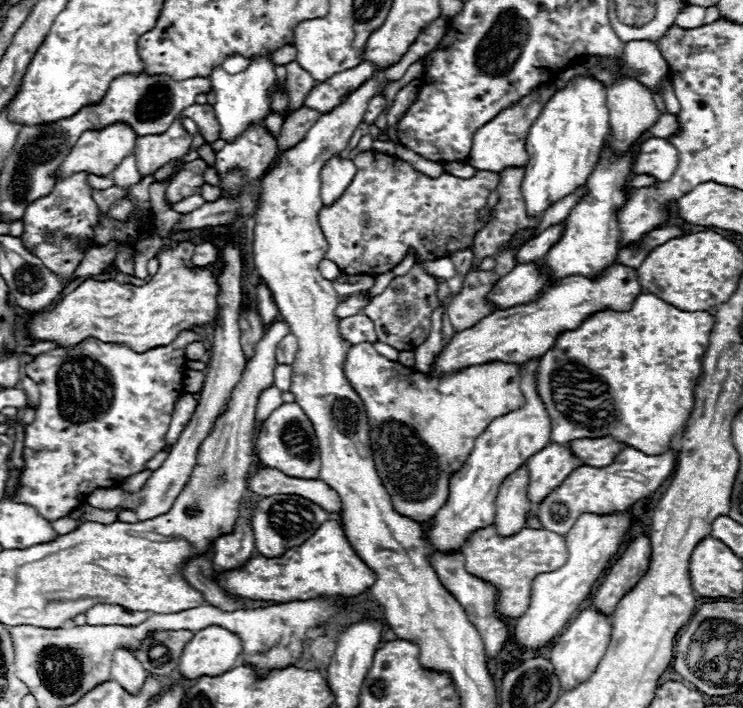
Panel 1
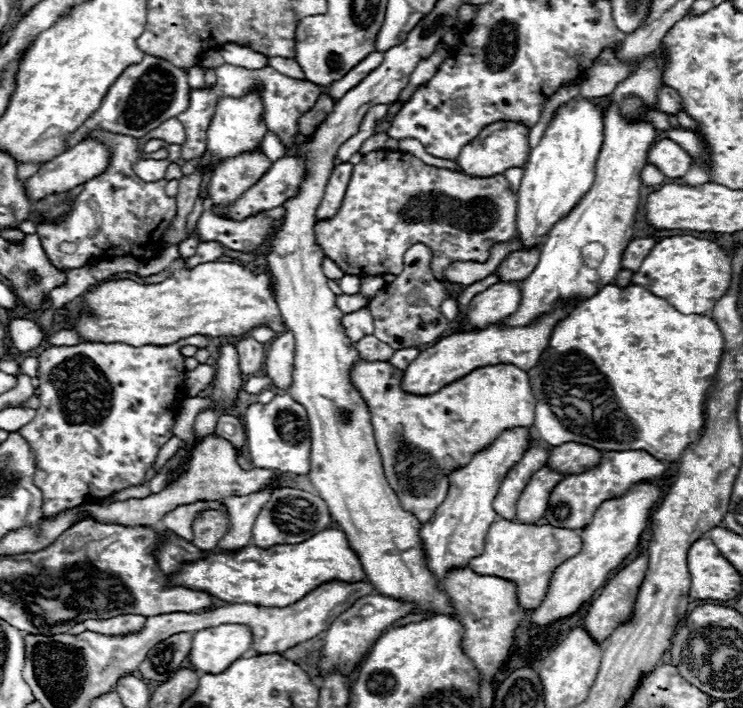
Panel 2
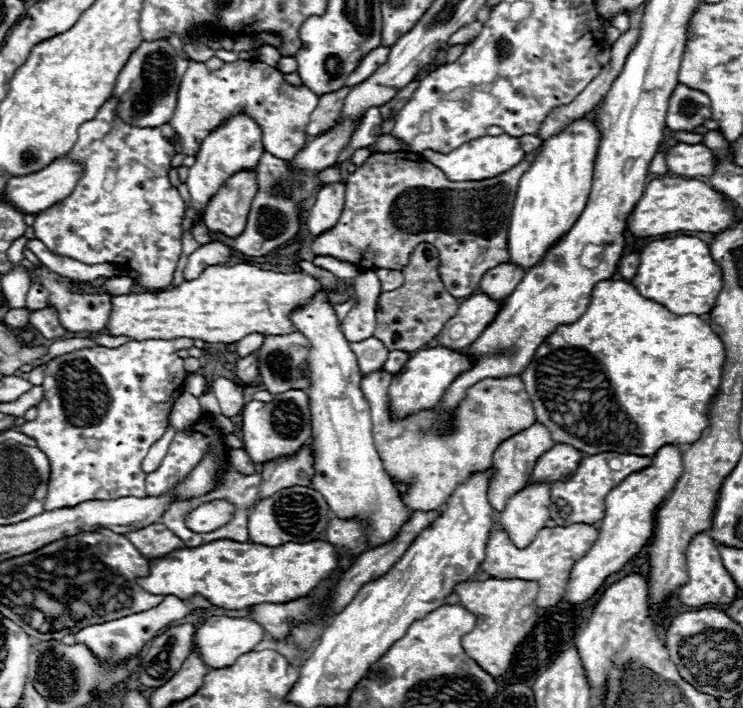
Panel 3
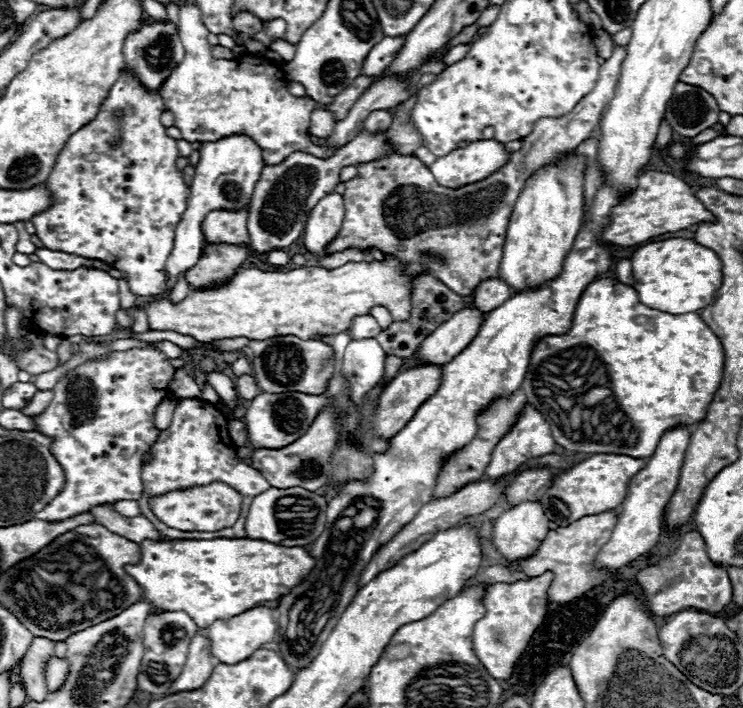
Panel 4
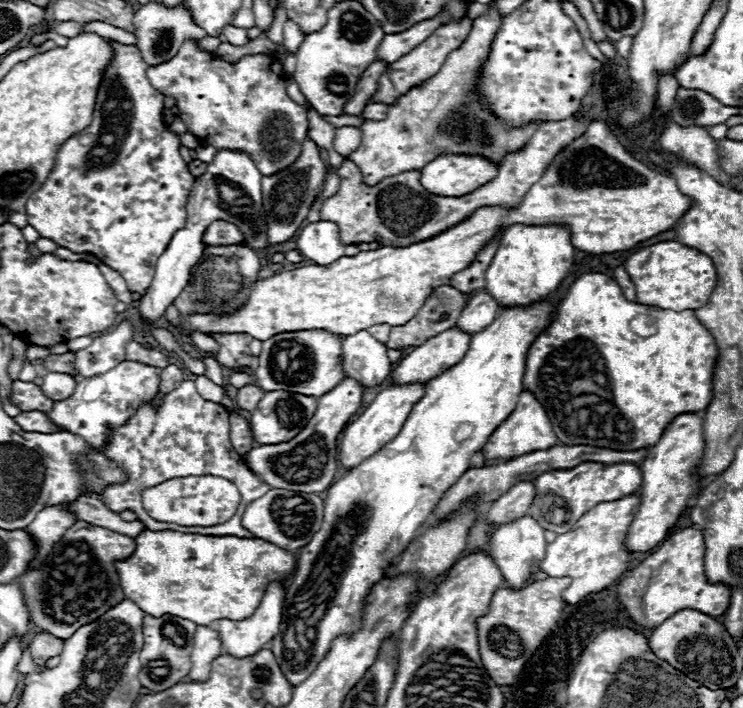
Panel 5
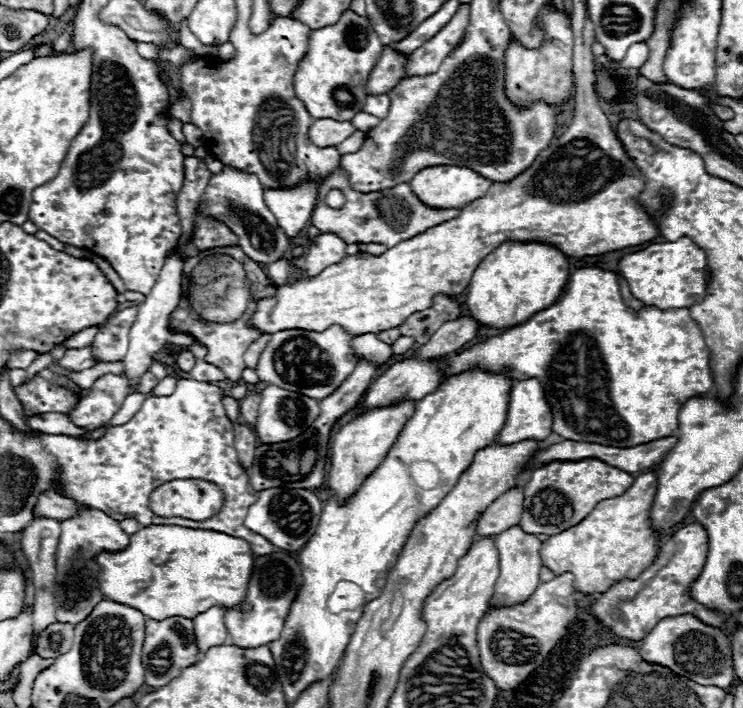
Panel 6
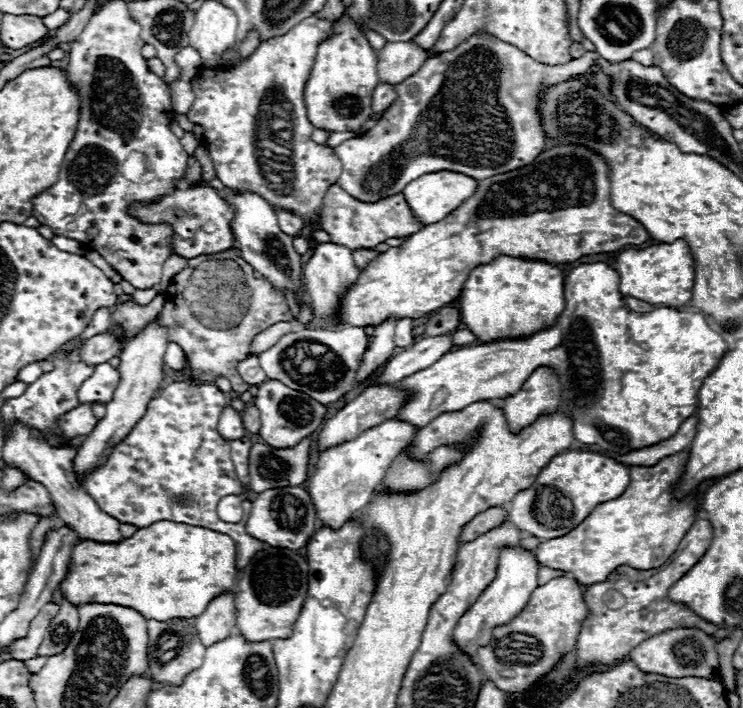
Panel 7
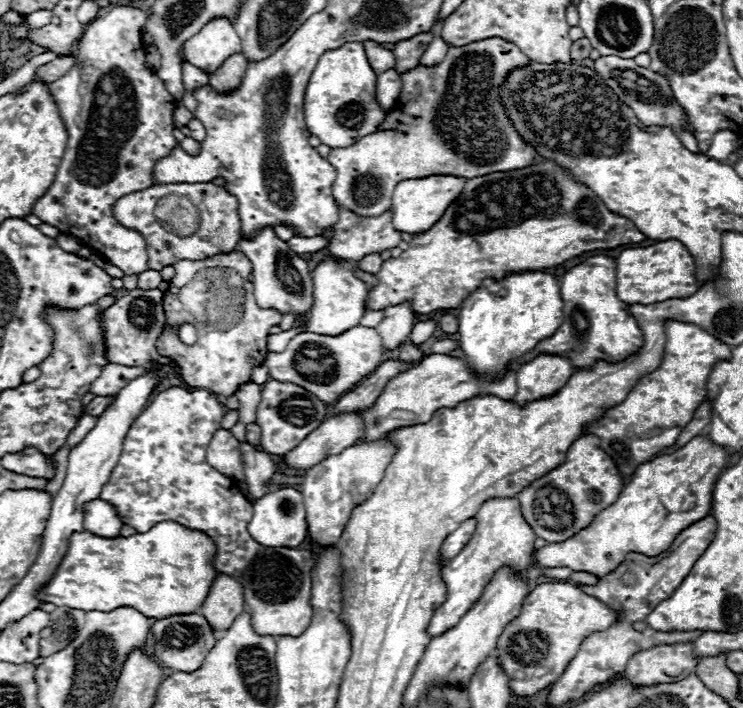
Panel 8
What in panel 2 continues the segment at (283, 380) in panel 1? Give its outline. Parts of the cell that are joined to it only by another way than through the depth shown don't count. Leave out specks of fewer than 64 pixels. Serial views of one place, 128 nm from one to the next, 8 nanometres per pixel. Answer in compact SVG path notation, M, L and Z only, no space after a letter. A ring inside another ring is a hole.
M253 376L247 381L247 385L245 384L245 388L247 388L247 392L252 394L258 394L263 388L271 384L272 380L267 376Z

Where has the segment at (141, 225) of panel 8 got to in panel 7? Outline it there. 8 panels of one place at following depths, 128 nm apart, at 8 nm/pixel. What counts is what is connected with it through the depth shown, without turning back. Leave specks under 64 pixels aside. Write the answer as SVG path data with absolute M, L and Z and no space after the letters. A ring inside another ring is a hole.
M196 184L190 188L176 188L174 192L158 198L156 202L144 204L144 202L134 202L128 206L128 214L144 224L170 224L174 234L172 234L172 254L182 256L182 258L196 258L200 254L216 254L216 252L226 252L234 248L234 232L232 232L232 220L236 216L236 208L228 204L218 190L206 186L206 184ZM180 208L180 214L174 214L170 218L170 210ZM210 222L214 226L212 232L202 230L202 226Z

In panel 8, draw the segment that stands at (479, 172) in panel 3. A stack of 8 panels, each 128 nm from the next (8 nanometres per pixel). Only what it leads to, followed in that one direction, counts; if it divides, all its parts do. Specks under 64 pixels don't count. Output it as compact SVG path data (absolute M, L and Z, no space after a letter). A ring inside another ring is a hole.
M428 176L428 178L412 178L396 184L392 192L392 224L398 232L406 234L422 234L430 230L446 212L446 208L460 196L464 188L464 178L456 176Z

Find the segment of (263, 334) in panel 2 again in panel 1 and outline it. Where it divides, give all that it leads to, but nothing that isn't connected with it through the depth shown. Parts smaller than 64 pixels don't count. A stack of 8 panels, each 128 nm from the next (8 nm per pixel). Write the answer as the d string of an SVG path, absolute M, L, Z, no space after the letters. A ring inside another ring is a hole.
M260 284L256 288L256 302L258 302L258 314L260 314L262 324L270 326L280 316L280 312L278 312L278 308L276 308L276 304L272 300L272 294L266 288L266 284Z

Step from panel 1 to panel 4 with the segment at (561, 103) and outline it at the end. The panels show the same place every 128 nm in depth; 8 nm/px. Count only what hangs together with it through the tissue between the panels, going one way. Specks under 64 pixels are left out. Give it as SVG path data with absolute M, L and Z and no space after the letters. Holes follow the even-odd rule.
M568 154L558 166L540 170L520 194L508 222L502 260L498 268L498 276L512 288L512 292L534 290L536 286L548 282L548 278L556 278L564 268L564 260L570 254L582 224L582 174L584 174L584 158Z

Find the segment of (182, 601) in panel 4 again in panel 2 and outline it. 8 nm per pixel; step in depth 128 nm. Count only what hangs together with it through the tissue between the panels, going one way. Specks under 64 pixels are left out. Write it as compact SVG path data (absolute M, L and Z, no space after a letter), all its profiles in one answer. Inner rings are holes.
M336 528L322 530L300 544L278 544L272 548L246 546L236 552L208 552L202 560L182 564L178 574L168 576L168 584L204 590L230 604L256 602L256 606L290 606L320 586L320 582L330 582L332 578L340 578L342 582L366 578L360 558L350 548L346 534Z

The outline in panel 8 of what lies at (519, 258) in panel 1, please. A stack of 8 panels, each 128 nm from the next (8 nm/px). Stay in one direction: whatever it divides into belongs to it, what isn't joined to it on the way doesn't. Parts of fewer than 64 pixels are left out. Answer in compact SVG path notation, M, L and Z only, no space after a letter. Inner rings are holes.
M386 360L382 362L368 378L364 378L356 388L352 388L350 392L346 392L334 406L332 406L332 414L340 416L340 414L352 414L358 410L364 410L368 406L372 406L372 402L380 396L382 388L386 386L386 382L396 376L398 372L406 370L406 364L400 364L398 360Z

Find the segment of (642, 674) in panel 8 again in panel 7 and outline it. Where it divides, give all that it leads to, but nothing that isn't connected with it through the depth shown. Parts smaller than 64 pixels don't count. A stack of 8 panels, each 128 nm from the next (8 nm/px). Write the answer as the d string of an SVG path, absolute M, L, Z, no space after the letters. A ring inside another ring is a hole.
M678 628L678 630L668 630L664 634L644 640L640 646L636 646L630 652L630 660L644 674L664 674L670 678L700 676L700 678L710 678L710 680L714 678L716 680L716 668L718 668L716 644L718 642L702 630Z

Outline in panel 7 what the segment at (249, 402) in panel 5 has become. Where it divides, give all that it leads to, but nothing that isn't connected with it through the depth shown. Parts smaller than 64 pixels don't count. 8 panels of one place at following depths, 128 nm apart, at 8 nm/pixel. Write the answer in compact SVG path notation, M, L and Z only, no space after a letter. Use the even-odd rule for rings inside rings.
M250 404L244 412L242 412L242 424L250 434L258 434L260 432L260 412L256 410L254 404Z

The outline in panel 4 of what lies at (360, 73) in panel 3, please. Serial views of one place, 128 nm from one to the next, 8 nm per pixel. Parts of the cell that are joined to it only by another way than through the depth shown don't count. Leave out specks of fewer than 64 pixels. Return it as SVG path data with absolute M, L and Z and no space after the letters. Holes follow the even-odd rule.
M386 36L382 38L370 52L368 58L364 60L364 70L362 74L368 76L378 76L384 68L388 68L394 58L398 56L398 52L404 46L404 36Z

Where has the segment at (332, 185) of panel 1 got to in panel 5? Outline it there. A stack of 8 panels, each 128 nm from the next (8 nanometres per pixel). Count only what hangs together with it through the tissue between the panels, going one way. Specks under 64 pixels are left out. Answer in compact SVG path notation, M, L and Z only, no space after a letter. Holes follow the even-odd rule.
M324 220L308 224L298 236L298 250L316 266L336 262L336 258L344 256L344 244L340 242L338 226Z

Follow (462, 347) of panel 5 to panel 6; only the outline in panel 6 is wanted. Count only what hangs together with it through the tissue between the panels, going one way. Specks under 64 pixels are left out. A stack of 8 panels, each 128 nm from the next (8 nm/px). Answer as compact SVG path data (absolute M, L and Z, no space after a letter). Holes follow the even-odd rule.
M402 360L402 362L396 362L382 376L378 376L372 382L372 386L366 390L366 394L362 398L362 404L358 406L358 414L370 412L370 410L382 408L382 406L394 406L394 404L406 402L406 400L418 402L420 398L424 398L424 394L430 394L432 390L436 390L438 384L440 384L440 380L442 380L440 374L438 374L438 370L436 370L438 362L442 362L442 360L428 360L428 362Z

